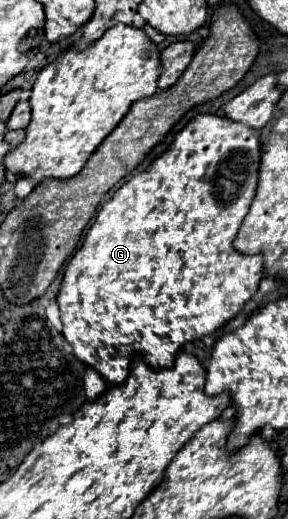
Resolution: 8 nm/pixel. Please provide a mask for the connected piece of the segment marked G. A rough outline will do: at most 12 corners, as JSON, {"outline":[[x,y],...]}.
{"outline":[[197,115],[97,213],[63,337],[111,385],[259,289],[259,133]]}

